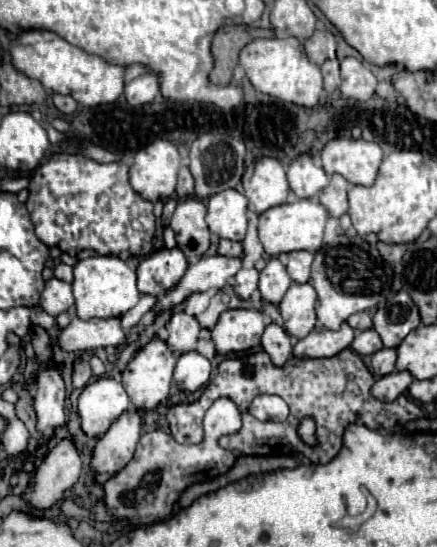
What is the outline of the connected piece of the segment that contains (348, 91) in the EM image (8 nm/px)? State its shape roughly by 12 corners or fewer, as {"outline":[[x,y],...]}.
{"outline":[[356,58],[340,62],[340,92],[364,102],[374,96],[376,76]]}

